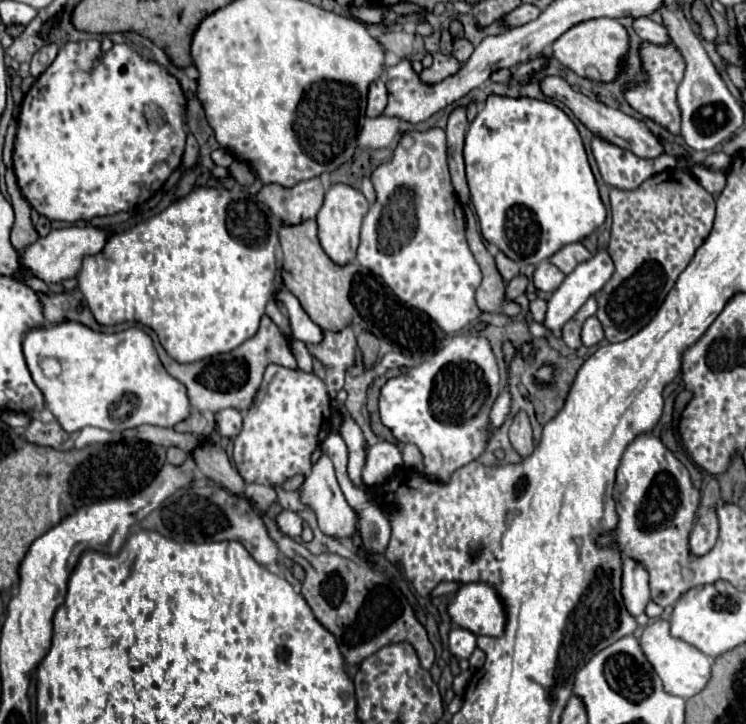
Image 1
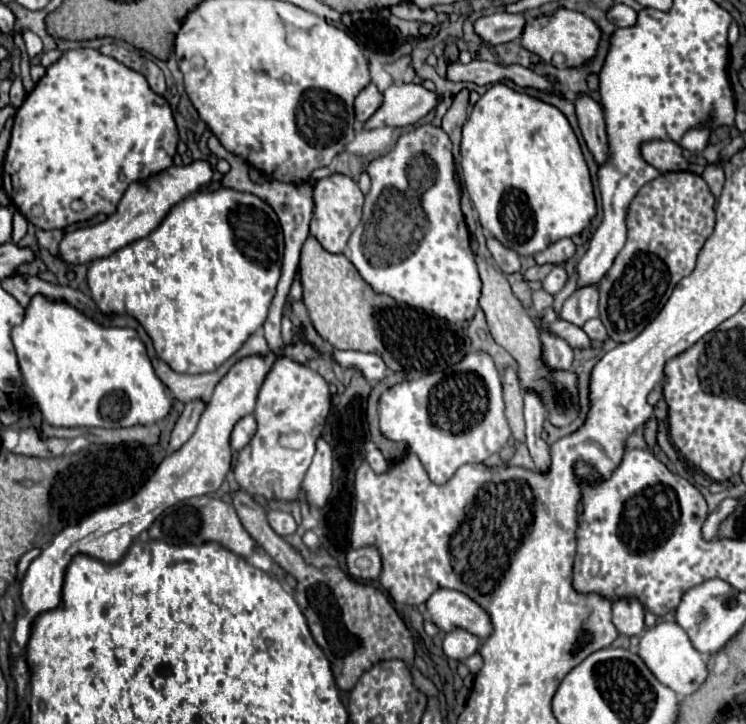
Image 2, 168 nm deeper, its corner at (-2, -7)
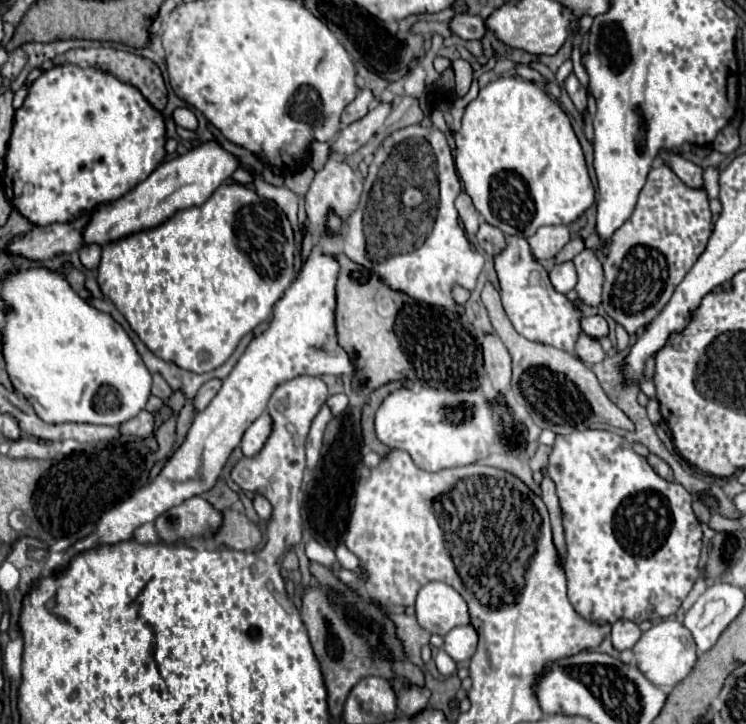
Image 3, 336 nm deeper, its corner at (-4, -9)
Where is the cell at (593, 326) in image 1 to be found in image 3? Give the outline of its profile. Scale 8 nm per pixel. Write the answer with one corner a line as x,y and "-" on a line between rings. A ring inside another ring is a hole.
602,315
586,317
586,319
582,319
582,331
594,339
600,339
600,337
608,335
608,323

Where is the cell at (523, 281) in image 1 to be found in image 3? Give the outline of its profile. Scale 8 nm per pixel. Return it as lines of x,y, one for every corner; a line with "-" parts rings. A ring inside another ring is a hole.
574,237
574,239
568,241
568,243
564,245
564,249
556,255
556,261
558,261
558,263
570,261
570,259
574,259
582,249
584,249
584,239
582,239
582,237

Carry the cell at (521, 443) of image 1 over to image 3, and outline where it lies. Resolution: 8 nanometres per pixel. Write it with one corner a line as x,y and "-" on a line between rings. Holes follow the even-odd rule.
486,333
482,339
482,351
484,351
484,369
494,383
494,387
502,393
510,387
510,355
508,349
502,345
500,337
494,333

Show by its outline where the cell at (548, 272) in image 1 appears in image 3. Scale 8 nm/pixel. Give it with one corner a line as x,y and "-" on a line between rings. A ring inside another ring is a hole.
564,261
564,263
556,263
550,271
550,281
554,285
556,291
560,293
568,293
570,289
574,289
576,285
576,269
572,261

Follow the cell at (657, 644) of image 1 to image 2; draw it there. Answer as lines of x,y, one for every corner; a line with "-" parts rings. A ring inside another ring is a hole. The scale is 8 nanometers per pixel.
662,621
662,623
656,623
654,627
646,629
642,639
640,639
638,655
644,659
644,663
656,675
658,681
664,683
666,687
670,687
672,691
676,691
680,697
688,697
694,691
698,691
698,687
708,677
706,661
692,647
686,631
678,623
674,623
674,621

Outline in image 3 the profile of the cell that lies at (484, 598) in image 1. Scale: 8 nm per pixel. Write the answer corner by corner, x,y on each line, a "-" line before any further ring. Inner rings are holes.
430,581
416,597
416,619
430,633
446,635
452,627
468,625
468,605
456,589
446,583

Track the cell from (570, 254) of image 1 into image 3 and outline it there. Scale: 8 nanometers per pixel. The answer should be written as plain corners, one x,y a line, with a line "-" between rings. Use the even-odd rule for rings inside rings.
566,225
542,227
538,229
538,233
534,233
534,237
528,239
532,253
538,261
552,259
568,241
570,241
570,231

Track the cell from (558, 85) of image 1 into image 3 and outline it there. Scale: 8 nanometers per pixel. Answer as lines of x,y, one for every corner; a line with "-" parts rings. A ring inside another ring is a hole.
664,151
660,157
666,159
668,167
670,167
686,185
690,185
692,189
702,189
702,187
704,187
704,179
702,179
704,169
702,169
702,167
694,165
692,161
686,161
684,157
680,157
680,155
676,155
676,153
666,153
666,151

